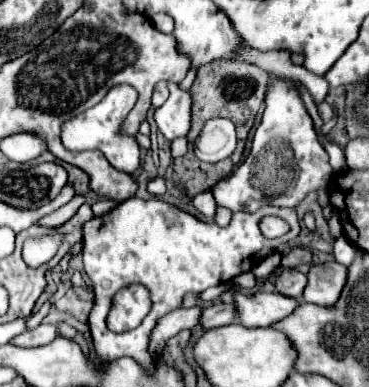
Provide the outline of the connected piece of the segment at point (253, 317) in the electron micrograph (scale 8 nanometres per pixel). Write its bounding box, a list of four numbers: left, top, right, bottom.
[229,288,299,328]

